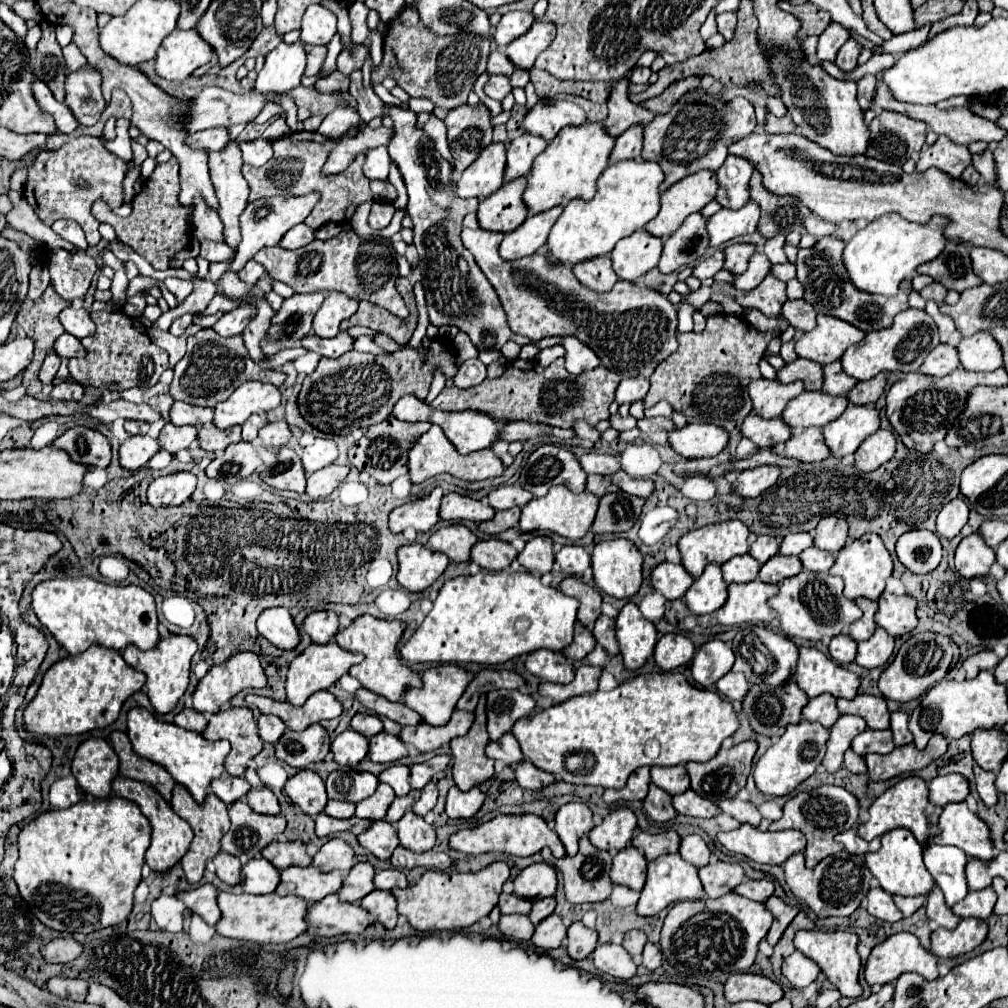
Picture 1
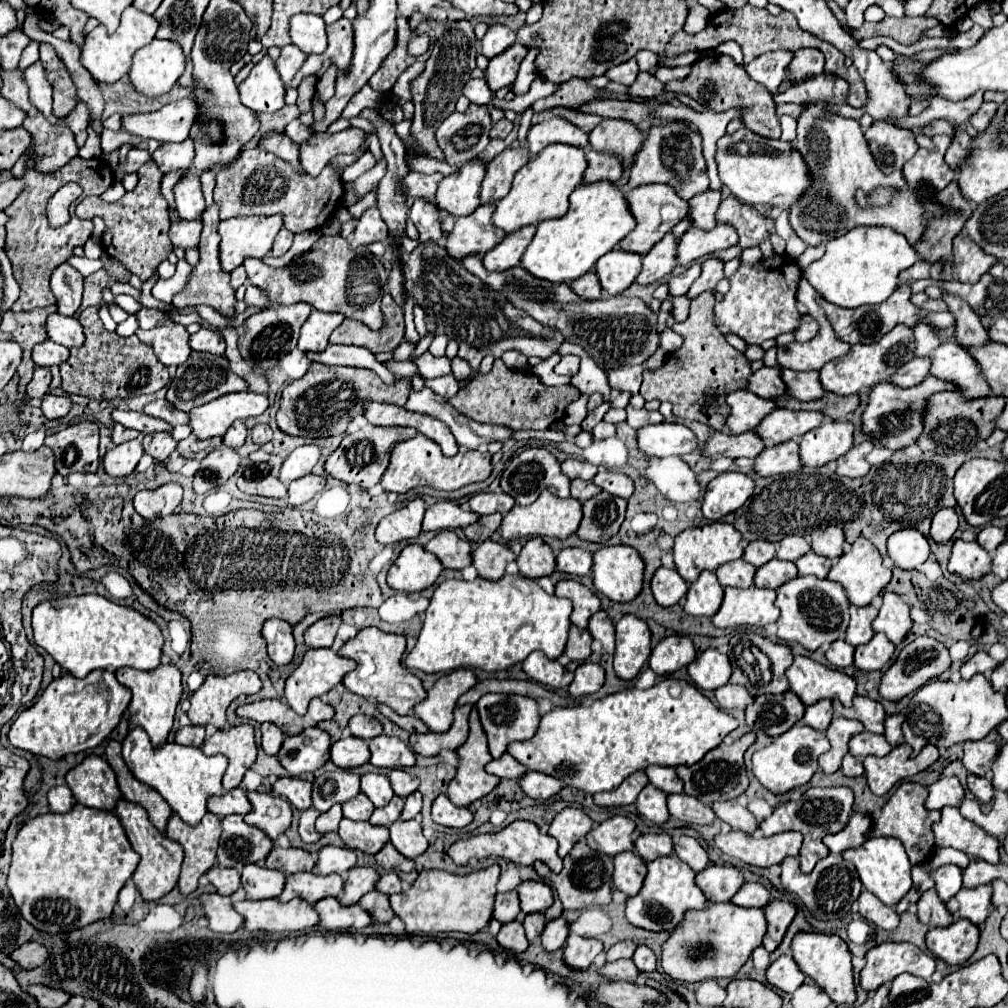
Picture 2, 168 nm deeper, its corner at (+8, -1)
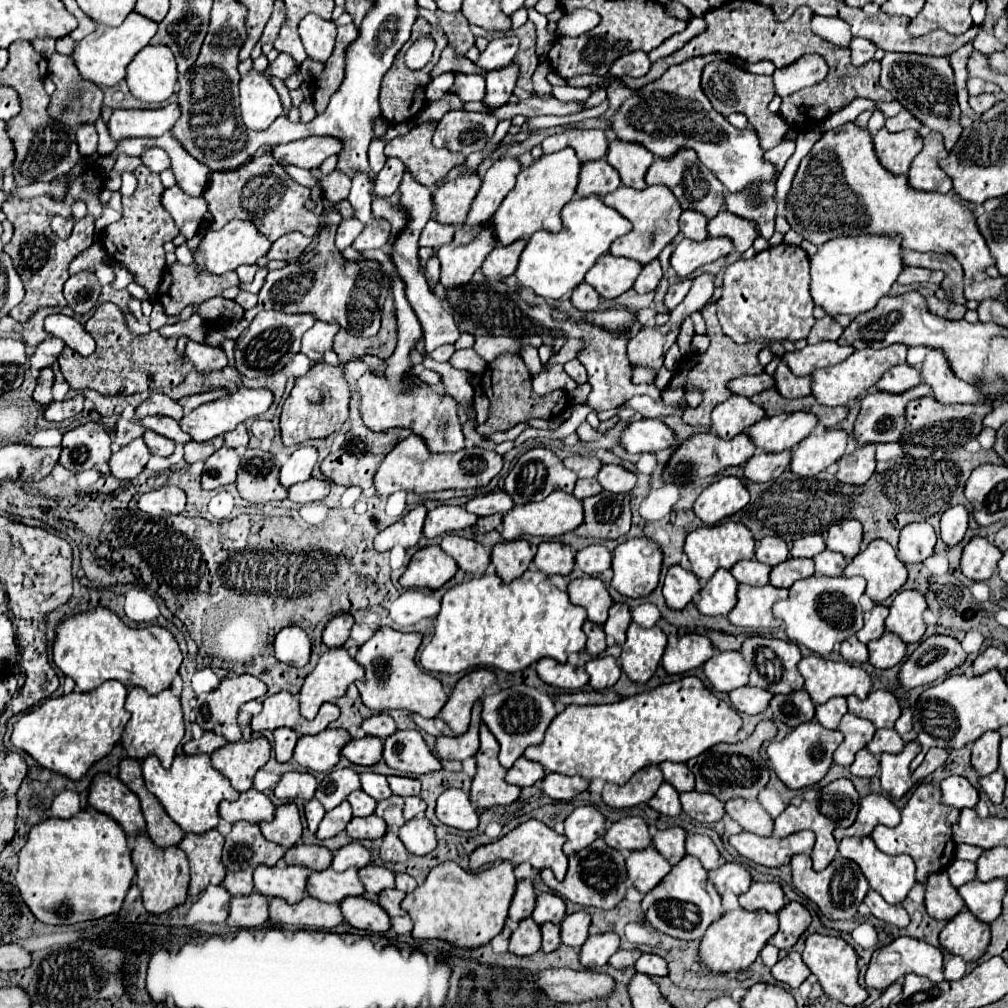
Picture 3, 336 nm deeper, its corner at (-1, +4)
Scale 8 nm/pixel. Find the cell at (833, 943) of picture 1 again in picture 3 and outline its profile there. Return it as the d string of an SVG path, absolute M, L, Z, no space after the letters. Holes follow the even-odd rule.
M810 934L806 938L802 960L810 968L810 972L818 978L824 994L842 1002L842 1004L846 1004L848 996L852 996L856 992L856 988L860 988L858 982L856 982L858 980L858 964L856 964L858 956L856 956L854 948L850 944L846 944L842 938Z

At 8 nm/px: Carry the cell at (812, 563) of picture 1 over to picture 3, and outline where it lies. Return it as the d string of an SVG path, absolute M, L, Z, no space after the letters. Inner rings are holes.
M824 550L818 556L814 556L814 564L816 564L816 574L820 576L840 576L846 568L846 558L838 552Z

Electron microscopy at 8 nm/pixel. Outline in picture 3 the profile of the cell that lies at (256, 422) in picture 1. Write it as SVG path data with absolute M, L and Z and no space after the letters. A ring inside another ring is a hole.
M238 424L232 432L224 434L224 444L228 448L246 448L248 446L248 430L244 424Z

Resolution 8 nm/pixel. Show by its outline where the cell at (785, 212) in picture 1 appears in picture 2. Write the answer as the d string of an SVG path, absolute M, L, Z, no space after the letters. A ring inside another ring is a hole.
M735 195L723 199L717 211L717 223L729 223L739 233L739 245L743 249L761 245L775 231L771 217L761 215L755 207L741 203Z

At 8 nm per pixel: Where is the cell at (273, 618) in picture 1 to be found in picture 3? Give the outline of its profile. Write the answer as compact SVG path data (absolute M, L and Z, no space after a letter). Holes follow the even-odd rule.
M288 626L276 636L274 652L280 662L302 668L310 660L310 638L302 628Z

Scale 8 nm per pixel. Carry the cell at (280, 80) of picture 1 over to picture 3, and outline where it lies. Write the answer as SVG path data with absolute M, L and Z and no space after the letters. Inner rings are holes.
M250 70L240 80L240 114L244 124L250 130L266 130L280 114L282 114L282 102L270 80Z

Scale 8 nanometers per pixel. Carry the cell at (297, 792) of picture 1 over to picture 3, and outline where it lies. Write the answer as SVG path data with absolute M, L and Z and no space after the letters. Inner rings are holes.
M286 772L274 788L274 796L280 800L312 800L316 792L316 778L308 772Z

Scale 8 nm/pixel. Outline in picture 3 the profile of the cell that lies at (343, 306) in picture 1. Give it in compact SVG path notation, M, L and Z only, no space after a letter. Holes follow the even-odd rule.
M316 322L304 336L302 336L302 354L306 354L312 362L320 362L324 352L332 348L332 338L340 330L338 324Z

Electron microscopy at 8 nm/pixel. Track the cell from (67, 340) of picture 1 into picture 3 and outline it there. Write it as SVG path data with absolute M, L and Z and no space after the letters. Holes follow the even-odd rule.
M46 338L42 344L38 344L36 352L30 356L30 368L32 370L42 370L48 368L56 362L64 348L64 342L60 338Z

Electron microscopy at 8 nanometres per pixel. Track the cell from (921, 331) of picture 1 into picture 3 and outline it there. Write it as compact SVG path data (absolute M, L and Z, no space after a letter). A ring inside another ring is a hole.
M892 344L882 350L864 348L864 350L854 352L850 358L846 358L838 366L816 370L812 374L812 396L822 406L846 406L848 400L860 398L862 394L866 394L866 390L872 388L886 370L890 370L896 364L904 364L906 350L908 350L908 346L902 346L902 344Z

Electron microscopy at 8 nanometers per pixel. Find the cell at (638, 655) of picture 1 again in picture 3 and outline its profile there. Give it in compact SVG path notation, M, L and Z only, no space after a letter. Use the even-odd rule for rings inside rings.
M632 622L628 628L626 644L622 646L622 670L632 682L646 684L654 676L662 660L664 648L666 634L658 626L642 628Z

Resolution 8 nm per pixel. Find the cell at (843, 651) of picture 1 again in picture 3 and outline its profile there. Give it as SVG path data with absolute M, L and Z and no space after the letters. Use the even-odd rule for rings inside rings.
M856 636L854 638L848 638L846 642L842 642L842 648L840 648L840 654L846 662L868 662L868 648L866 644L862 644Z

